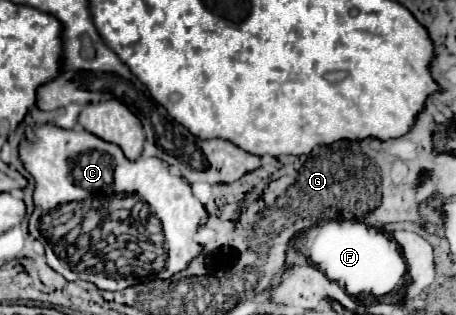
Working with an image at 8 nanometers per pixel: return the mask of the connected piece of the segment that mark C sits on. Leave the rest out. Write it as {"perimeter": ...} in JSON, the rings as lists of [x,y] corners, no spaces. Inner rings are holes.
{"perimeter":[[[43,124],[33,128],[33,138],[27,140],[27,146],[19,144],[19,160],[25,166],[25,170],[35,178],[35,190],[33,190],[33,202],[35,210],[29,216],[29,234],[33,238],[43,238],[39,232],[39,216],[45,212],[55,210],[63,202],[73,200],[85,200],[87,196],[109,196],[109,192],[137,192],[143,202],[149,204],[151,212],[159,218],[163,226],[163,238],[165,238],[165,250],[167,260],[163,270],[147,274],[145,278],[131,272],[129,276],[123,276],[121,280],[111,280],[107,274],[101,272],[87,272],[69,266],[63,258],[59,258],[53,248],[47,244],[47,264],[63,274],[67,280],[89,280],[101,290],[123,290],[127,286],[155,280],[155,278],[169,278],[175,272],[181,272],[191,258],[195,258],[201,252],[201,246],[193,242],[193,234],[199,228],[199,220],[207,216],[203,204],[191,194],[191,188],[187,180],[171,174],[159,158],[137,158],[135,162],[129,162],[123,152],[109,142],[99,140],[91,132],[85,130],[61,130],[51,124]]]}

